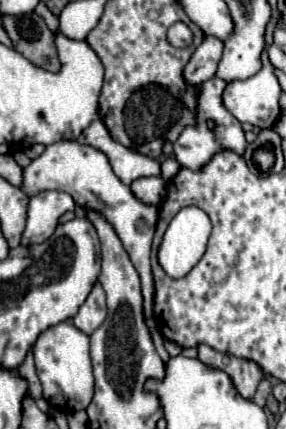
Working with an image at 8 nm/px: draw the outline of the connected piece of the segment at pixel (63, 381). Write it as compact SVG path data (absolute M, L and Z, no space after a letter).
M60 322L38 336L34 342L34 362L36 374L42 382L42 394L50 406L62 412L76 412L90 404L94 394L94 376L88 352L88 336L76 330L72 322Z

